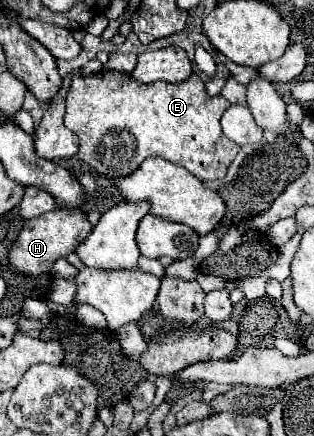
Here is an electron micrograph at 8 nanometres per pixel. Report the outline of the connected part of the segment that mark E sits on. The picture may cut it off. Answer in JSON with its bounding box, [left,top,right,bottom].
[65,69,239,181]

